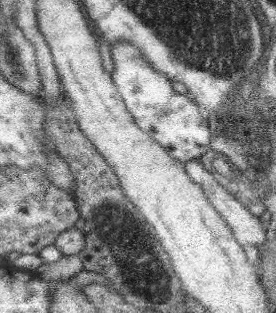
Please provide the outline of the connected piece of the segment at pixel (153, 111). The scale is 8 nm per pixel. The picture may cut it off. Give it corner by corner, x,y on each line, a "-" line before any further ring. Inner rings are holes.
119,43
112,46
112,58
114,61
113,79
117,83
129,112
137,120
150,138
160,143
165,150
184,164
185,161
195,160
208,150
210,130
206,120
200,116
200,110
194,102
188,100
188,96
178,96
166,74
154,70
146,56
129,43

